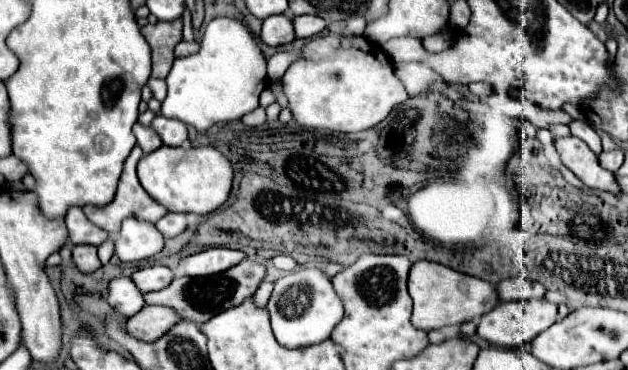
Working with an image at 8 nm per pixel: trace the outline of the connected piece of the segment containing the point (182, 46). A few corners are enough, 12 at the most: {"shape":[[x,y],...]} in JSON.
{"shape":[[180,41],[176,57],[192,55],[200,49],[196,41]]}

